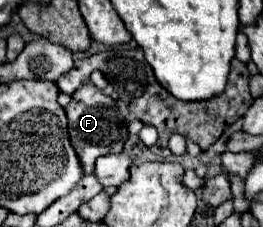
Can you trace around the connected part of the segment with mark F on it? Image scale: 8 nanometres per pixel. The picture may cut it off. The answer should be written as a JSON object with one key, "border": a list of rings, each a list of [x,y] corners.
{"border":[[[92,83],[82,85],[78,91],[74,91],[72,101],[64,107],[68,115],[68,135],[70,143],[82,163],[84,173],[94,171],[94,161],[100,155],[120,153],[124,149],[124,143],[128,139],[126,121],[120,117],[116,101],[112,101],[108,95],[104,95],[100,89],[96,89]]]}

